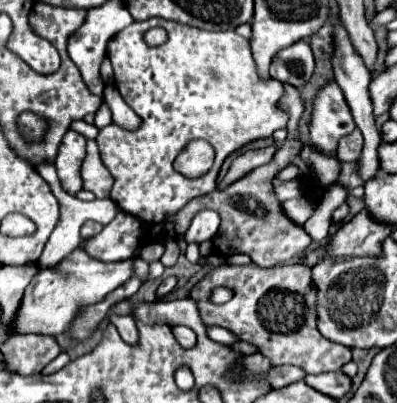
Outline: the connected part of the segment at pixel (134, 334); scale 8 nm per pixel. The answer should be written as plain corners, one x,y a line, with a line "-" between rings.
112,312
110,316
110,322
116,325
120,337
126,341
126,343
136,343
138,341
138,331
136,331
136,321
132,315
117,315

